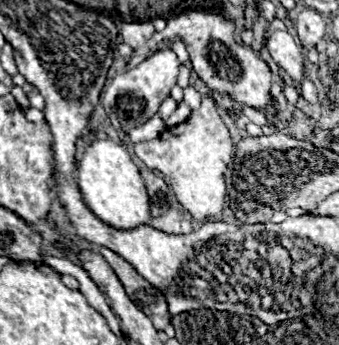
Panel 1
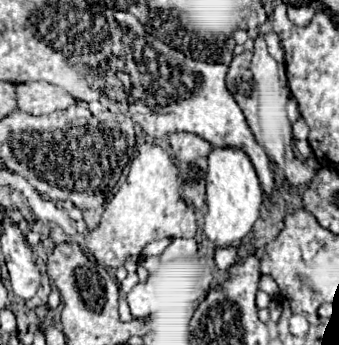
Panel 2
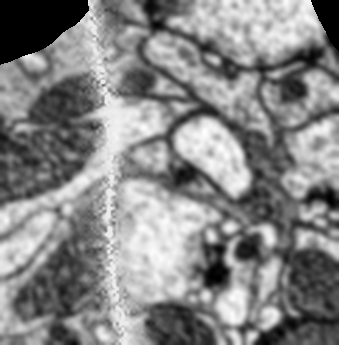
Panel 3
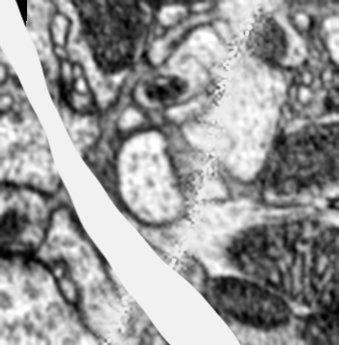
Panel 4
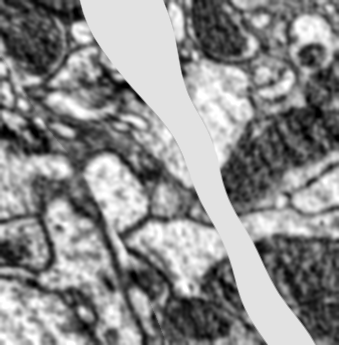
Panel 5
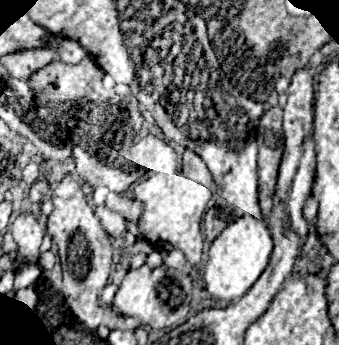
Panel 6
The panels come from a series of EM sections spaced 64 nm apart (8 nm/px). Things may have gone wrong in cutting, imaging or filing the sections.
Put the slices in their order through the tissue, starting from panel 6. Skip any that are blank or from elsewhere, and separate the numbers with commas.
6, 1, 2, 4, 3, 5

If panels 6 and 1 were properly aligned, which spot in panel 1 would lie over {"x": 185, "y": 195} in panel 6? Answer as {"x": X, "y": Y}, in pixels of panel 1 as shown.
{"x": 192, "y": 184}

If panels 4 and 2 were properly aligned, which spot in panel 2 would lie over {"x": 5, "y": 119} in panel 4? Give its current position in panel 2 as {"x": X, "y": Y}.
{"x": 325, "y": 293}

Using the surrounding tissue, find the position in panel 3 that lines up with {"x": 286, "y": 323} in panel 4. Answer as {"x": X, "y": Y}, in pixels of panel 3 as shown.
{"x": 29, "y": 107}

